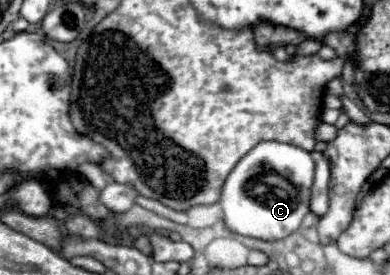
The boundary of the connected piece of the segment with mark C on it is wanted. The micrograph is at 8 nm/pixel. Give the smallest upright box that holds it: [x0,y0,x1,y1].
[219,141,313,241]

